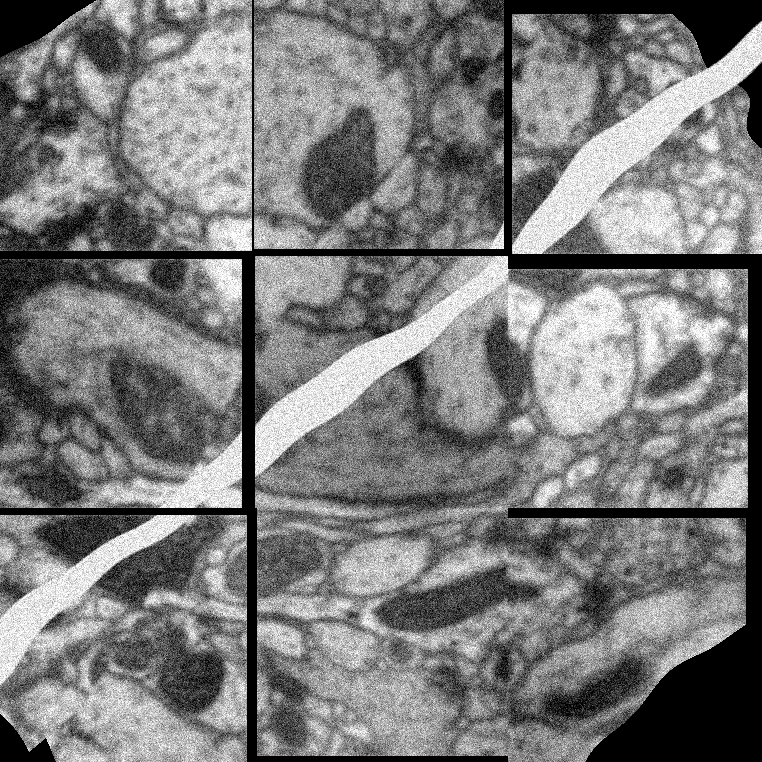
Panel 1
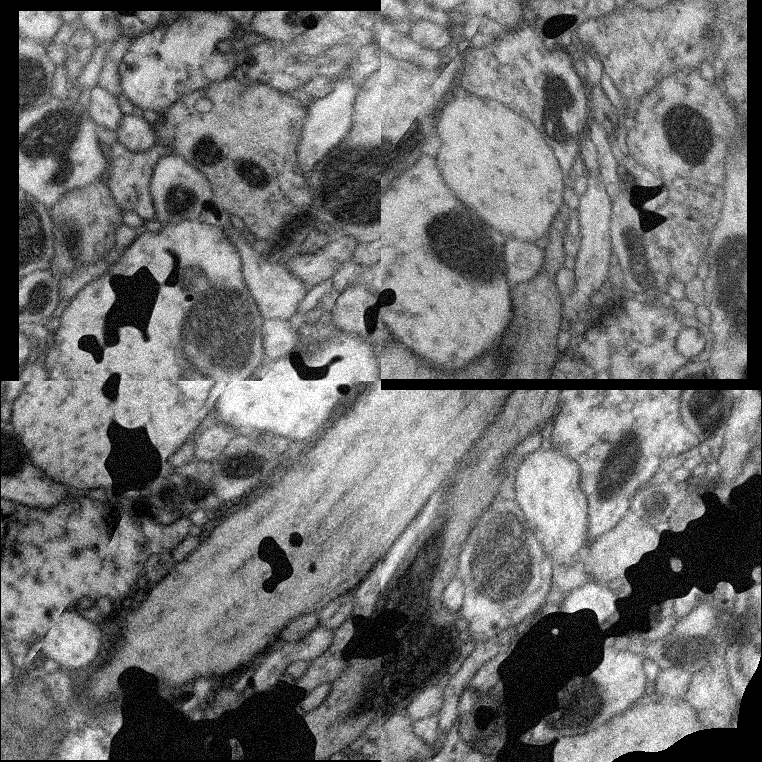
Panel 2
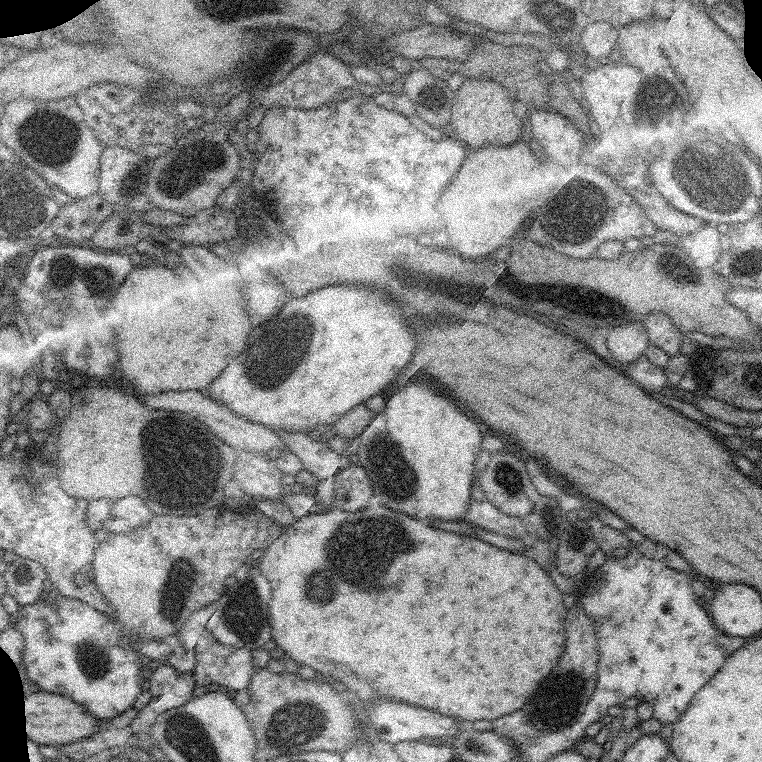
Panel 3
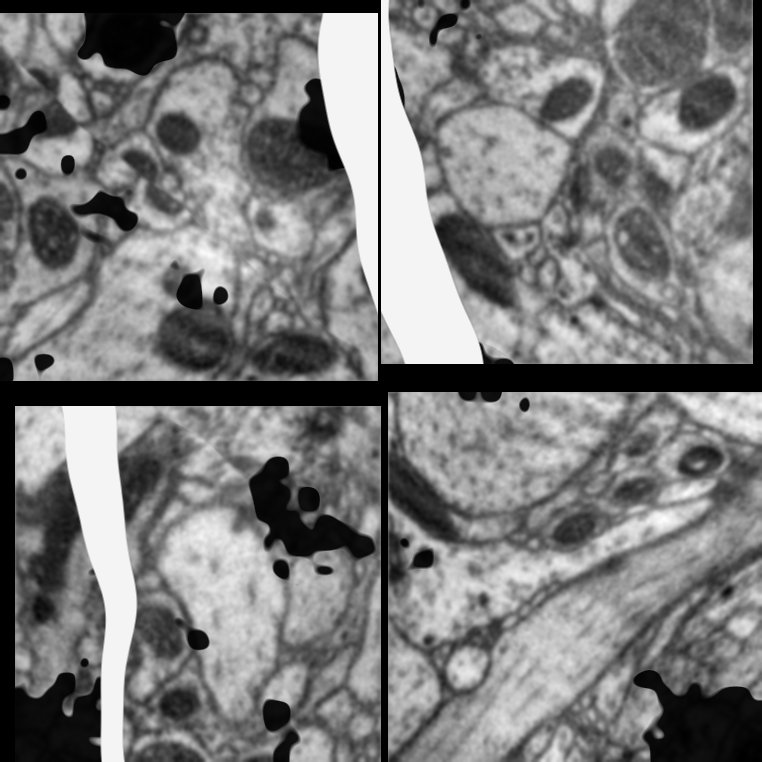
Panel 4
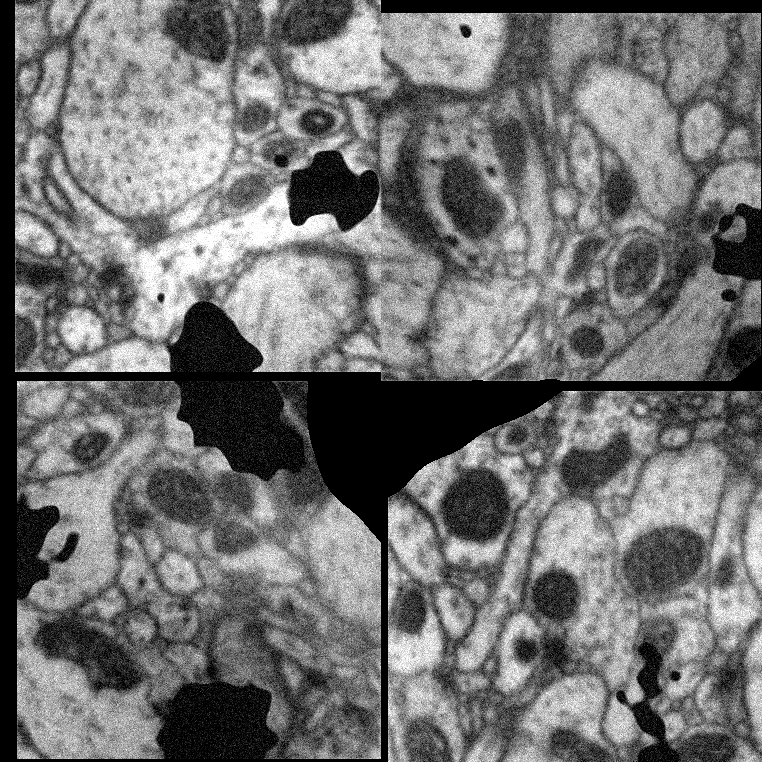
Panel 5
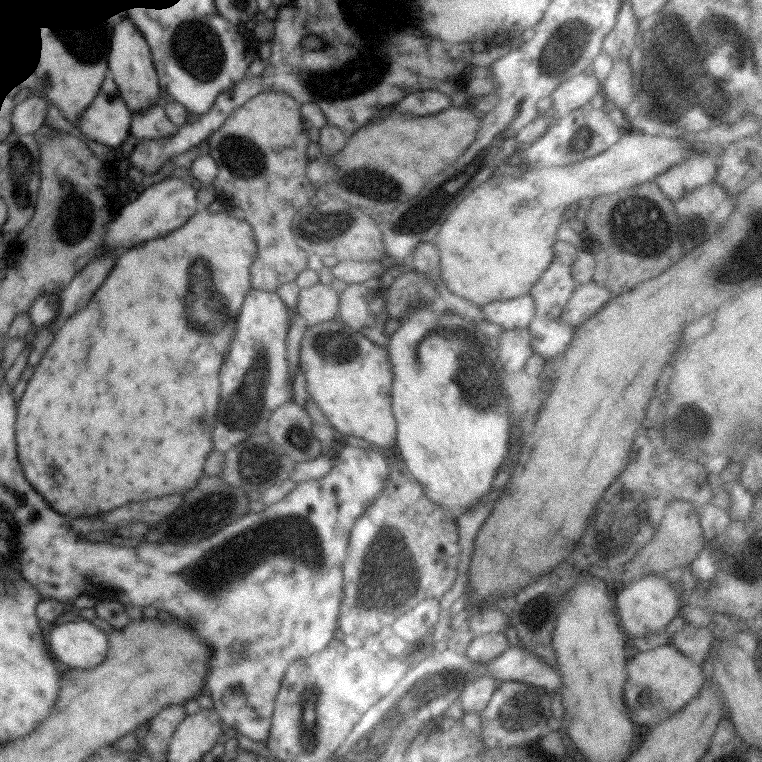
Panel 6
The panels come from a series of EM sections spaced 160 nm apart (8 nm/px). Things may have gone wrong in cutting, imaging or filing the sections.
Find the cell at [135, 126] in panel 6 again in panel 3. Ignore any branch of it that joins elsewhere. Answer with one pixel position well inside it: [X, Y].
[178, 690]

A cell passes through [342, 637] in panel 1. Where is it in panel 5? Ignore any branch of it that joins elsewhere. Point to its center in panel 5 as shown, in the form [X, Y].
[698, 51]

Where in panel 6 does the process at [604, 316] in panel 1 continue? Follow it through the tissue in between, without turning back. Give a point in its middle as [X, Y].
[497, 242]

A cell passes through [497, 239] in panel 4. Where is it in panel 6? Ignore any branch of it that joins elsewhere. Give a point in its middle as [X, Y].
[515, 313]

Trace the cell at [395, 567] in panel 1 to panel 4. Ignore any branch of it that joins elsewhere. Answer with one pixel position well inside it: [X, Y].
[236, 607]

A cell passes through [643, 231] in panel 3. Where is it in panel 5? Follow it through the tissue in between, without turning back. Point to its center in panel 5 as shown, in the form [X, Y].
[584, 154]

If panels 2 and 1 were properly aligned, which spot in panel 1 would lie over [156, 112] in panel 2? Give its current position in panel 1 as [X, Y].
[490, 18]

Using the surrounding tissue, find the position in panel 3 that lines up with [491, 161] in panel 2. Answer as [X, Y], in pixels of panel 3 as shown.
[172, 351]

